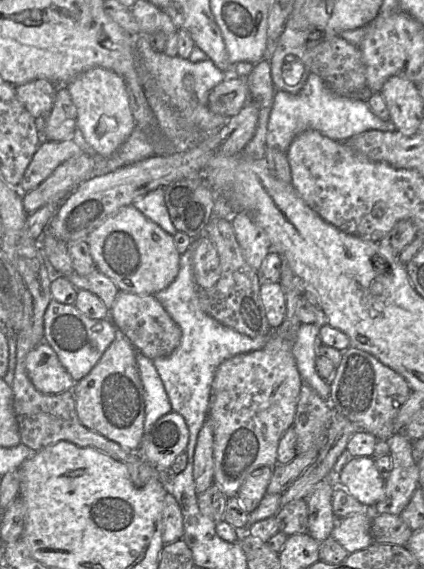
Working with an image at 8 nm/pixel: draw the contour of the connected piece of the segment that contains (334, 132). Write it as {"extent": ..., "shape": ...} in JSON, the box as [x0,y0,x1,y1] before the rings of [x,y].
{"extent":[267,72,395,152],"shape":[[[311,72],[297,94],[275,91],[267,126],[267,147],[286,152],[294,138],[307,130],[315,130],[332,140],[344,142],[368,130],[395,131],[395,125],[390,119],[381,120],[374,115],[365,101],[337,95],[321,77]]]}

